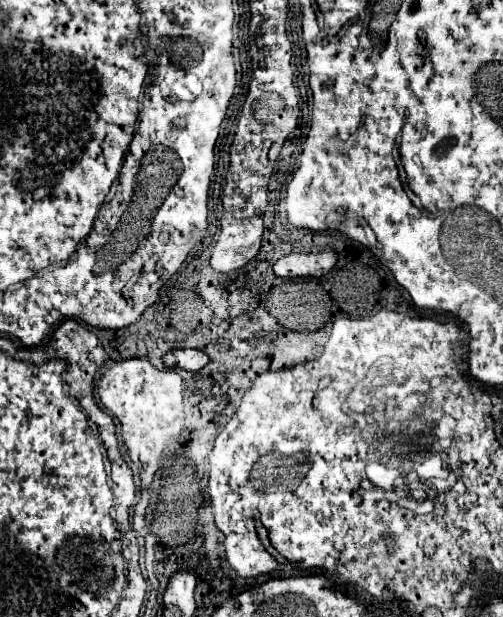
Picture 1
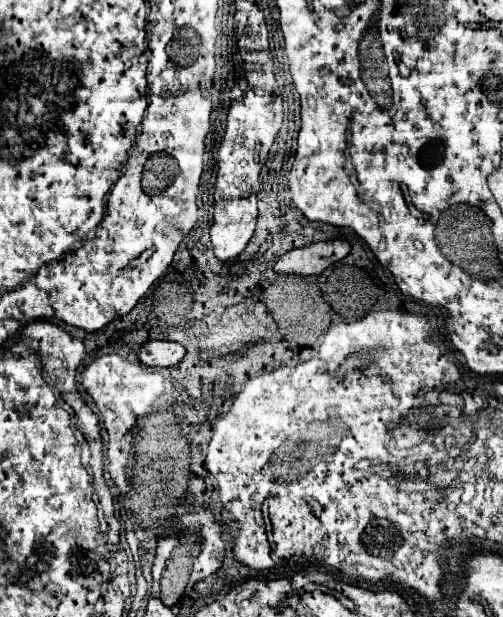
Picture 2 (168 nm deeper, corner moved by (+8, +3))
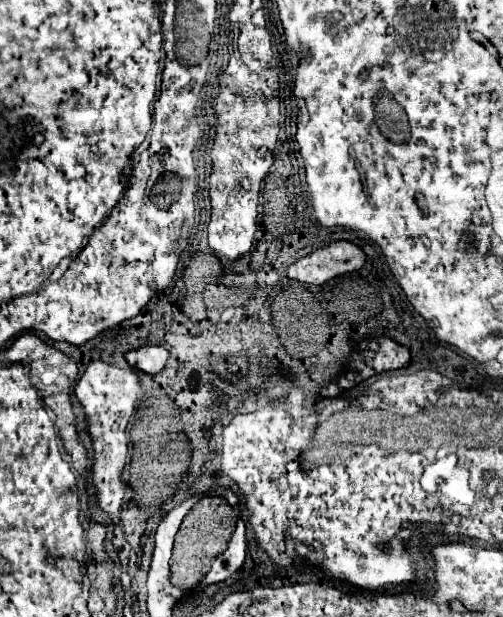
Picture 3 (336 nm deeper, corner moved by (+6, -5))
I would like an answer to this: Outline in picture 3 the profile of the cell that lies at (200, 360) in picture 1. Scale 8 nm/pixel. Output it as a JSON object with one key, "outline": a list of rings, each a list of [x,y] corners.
{"outline":[[[142,346],[126,354],[128,364],[134,370],[142,370],[146,374],[160,374],[168,362],[168,350],[162,346]]]}

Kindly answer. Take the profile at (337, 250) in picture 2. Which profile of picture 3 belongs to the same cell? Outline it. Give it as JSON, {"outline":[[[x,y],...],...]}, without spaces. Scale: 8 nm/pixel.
{"outline":[[[332,242],[320,248],[288,268],[288,278],[304,284],[324,284],[334,276],[342,276],[360,270],[366,262],[364,252],[352,242]]]}

